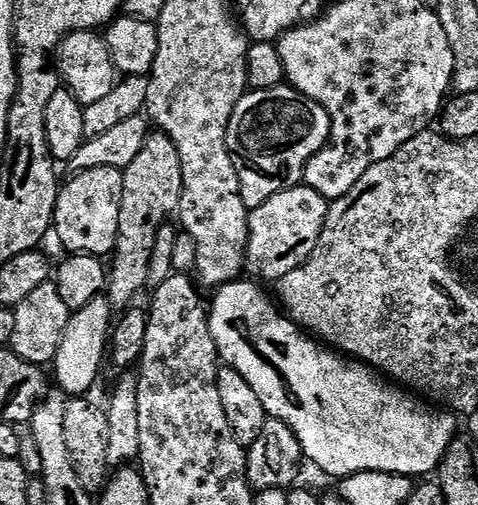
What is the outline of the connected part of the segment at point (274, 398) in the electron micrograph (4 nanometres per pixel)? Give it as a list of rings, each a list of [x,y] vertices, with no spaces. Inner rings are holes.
[[[245,280],[229,281],[227,284],[220,286],[212,294],[212,297],[214,296],[213,309],[211,305],[207,313],[207,327],[215,339],[218,358],[228,368],[239,371],[239,375],[243,375],[243,379],[247,379],[247,383],[251,383],[251,388],[254,389],[255,395],[259,395],[266,414],[272,420],[282,421],[283,423],[287,423],[287,427],[291,427],[291,431],[299,439],[301,452],[306,462],[314,461],[323,472],[330,473],[334,479],[350,477],[356,473],[398,473],[404,477],[421,479],[420,477],[424,473],[430,472],[429,474],[432,474],[440,466],[447,447],[459,433],[459,429],[457,429],[458,418],[452,412],[446,411],[444,408],[438,407],[436,404],[414,395],[412,392],[406,391],[402,386],[394,383],[392,380],[386,379],[376,369],[356,359],[350,359],[348,356],[342,355],[340,352],[334,351],[324,344],[318,343],[312,336],[302,332],[294,321],[289,320],[288,316],[275,304],[274,298],[272,296],[269,298],[260,289],[260,287],[262,288],[260,284],[257,284],[258,286],[252,285],[251,282]]]

